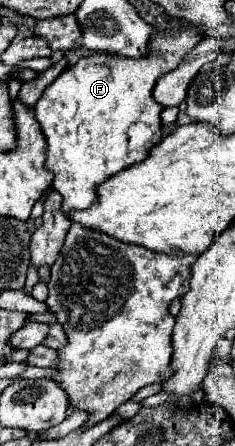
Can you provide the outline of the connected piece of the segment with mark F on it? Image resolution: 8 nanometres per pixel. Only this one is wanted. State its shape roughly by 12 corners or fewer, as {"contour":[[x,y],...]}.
{"contour":[[169,16],[141,58],[95,54],[33,106],[63,210],[163,138],[155,82],[203,38]]}

